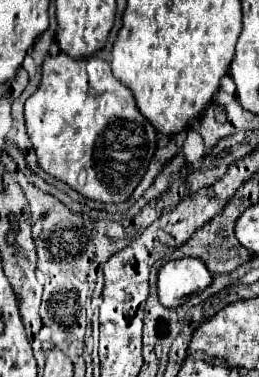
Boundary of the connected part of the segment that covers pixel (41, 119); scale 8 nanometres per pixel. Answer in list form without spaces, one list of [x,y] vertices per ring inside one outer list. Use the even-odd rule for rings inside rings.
[[[65,53],[47,57],[41,65],[41,83],[37,91],[25,101],[25,123],[37,153],[39,165],[51,175],[73,187],[87,199],[101,203],[123,203],[129,199],[141,181],[157,147],[157,131],[137,109],[135,97],[127,85],[119,83],[107,61],[99,55],[73,59]]]

